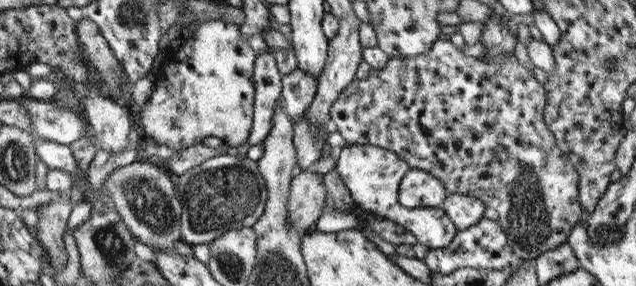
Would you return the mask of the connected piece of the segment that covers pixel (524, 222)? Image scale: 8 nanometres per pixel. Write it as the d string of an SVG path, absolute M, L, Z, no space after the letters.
M436 41L432 49L422 55L406 57L406 59L390 58L382 69L373 69L368 77L358 78L348 84L340 93L330 110L331 124L335 126L348 144L376 145L397 153L411 168L421 169L437 177L444 185L448 194L466 194L477 197L486 207L492 207L498 212L497 221L506 232L509 246L512 248L515 259L535 260L540 254L548 252L561 243L567 241L572 228L580 220L584 212L579 202L578 182L579 173L556 145L554 134L546 125L544 110L547 104L547 95L544 84L536 80L531 71L524 68L514 53L504 54L498 58L483 59L466 56L449 41Z

